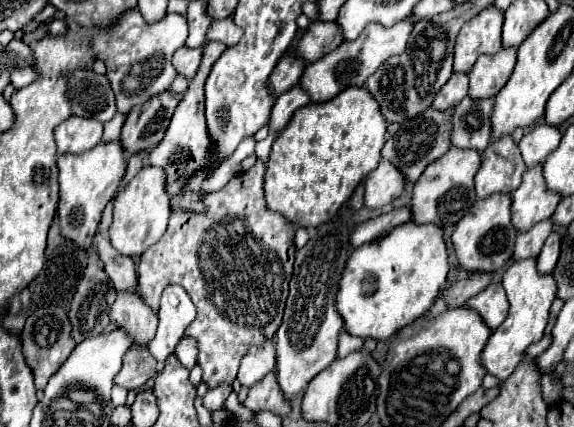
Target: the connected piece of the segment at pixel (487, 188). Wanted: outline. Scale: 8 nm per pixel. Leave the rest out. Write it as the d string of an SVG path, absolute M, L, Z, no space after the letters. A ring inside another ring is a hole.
M511 134L493 140L481 154L481 166L475 174L477 198L487 198L495 192L513 192L525 172L519 146Z

